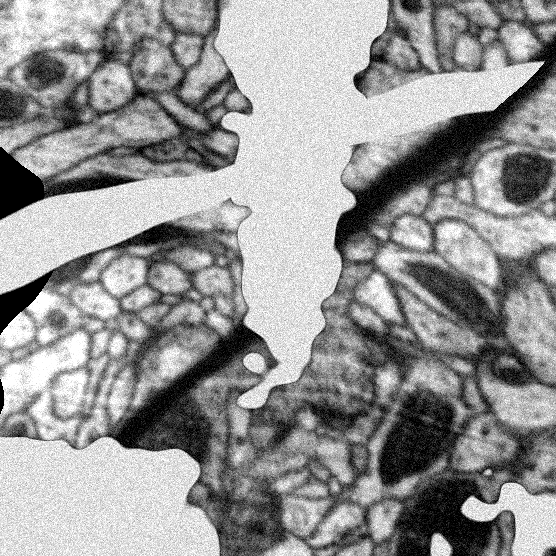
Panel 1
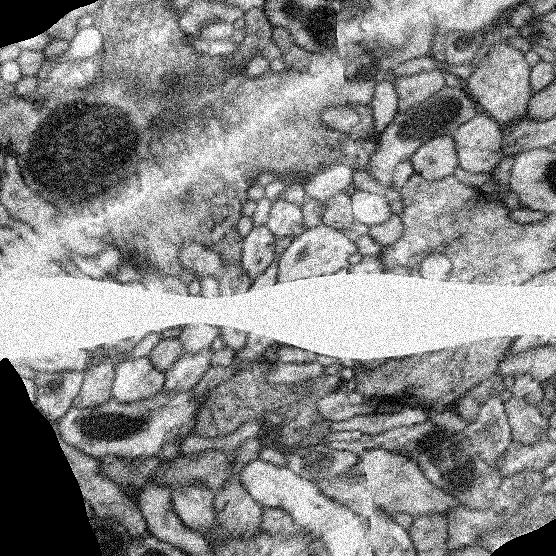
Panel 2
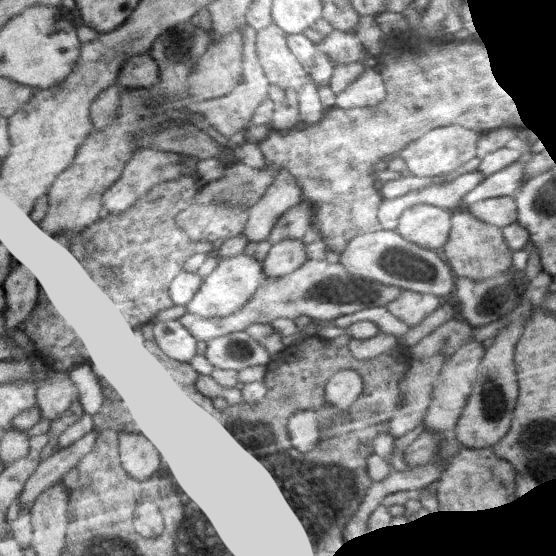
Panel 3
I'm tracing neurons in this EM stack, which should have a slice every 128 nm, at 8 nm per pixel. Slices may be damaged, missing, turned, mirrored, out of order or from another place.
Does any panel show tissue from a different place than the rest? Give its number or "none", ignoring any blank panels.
none

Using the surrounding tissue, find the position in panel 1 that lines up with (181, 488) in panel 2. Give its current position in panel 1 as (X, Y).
(108, 120)

